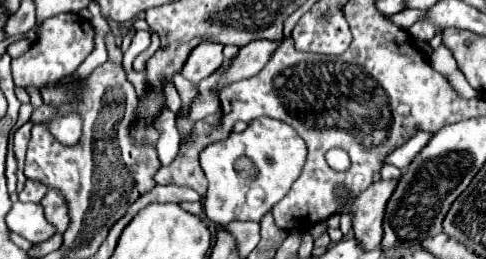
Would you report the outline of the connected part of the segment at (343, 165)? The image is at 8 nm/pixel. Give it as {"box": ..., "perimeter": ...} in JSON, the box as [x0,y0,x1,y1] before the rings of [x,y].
{"box":[325,148,350,171],"perimeter":[[[333,148],[325,154],[328,165],[338,171],[345,171],[350,167],[348,153],[340,148]]]}

